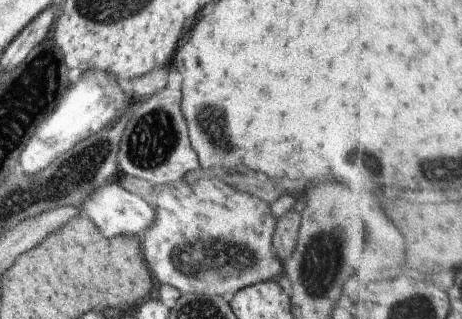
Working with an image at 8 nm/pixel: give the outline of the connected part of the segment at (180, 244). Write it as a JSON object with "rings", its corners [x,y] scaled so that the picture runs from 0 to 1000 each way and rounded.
{"rings":[[[268,552],[258,577],[333,652],[333,696],[303,737],[297,765],[320,846],[344,884],[366,878],[361,840],[379,828],[379,859],[400,865],[392,890],[379,890],[387,918],[470,925],[496,947],[517,906],[565,881],[600,878],[613,859],[613,821],[591,790],[587,765],[600,683],[587,671],[578,633],[500,596],[470,555],[429,558],[413,580],[394,555],[340,580]]]}

